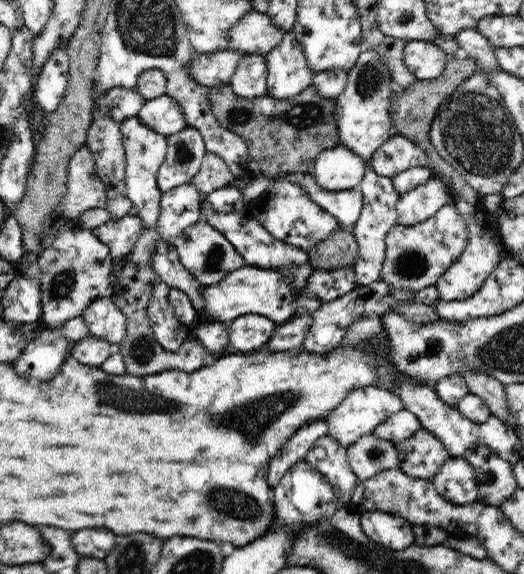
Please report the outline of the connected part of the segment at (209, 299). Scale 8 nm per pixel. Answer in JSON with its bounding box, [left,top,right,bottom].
[203,266,294,325]

